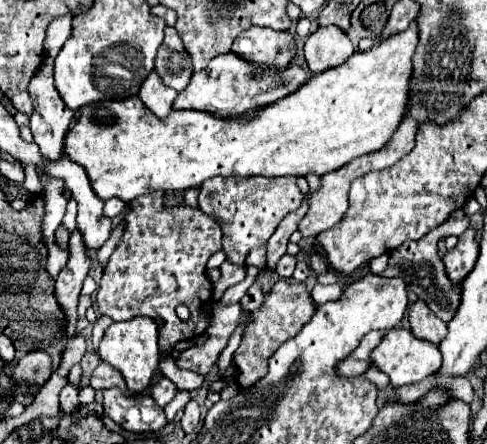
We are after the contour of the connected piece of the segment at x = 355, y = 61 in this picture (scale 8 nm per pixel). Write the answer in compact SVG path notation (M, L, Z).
M413 20L407 32L377 40L371 50L355 52L345 64L311 76L293 94L259 108L253 118L221 118L195 110L173 110L169 116L157 118L137 96L115 102L87 104L77 110L79 124L69 128L65 136L65 150L69 160L87 170L91 186L101 200L117 196L123 202L131 202L159 190L191 190L199 188L207 178L213 176L323 176L343 168L343 164L349 164L359 156L379 152L379 148L385 148L391 142L395 128L399 128L403 122L407 102L411 98L409 84L417 44L419 30L417 20Z

